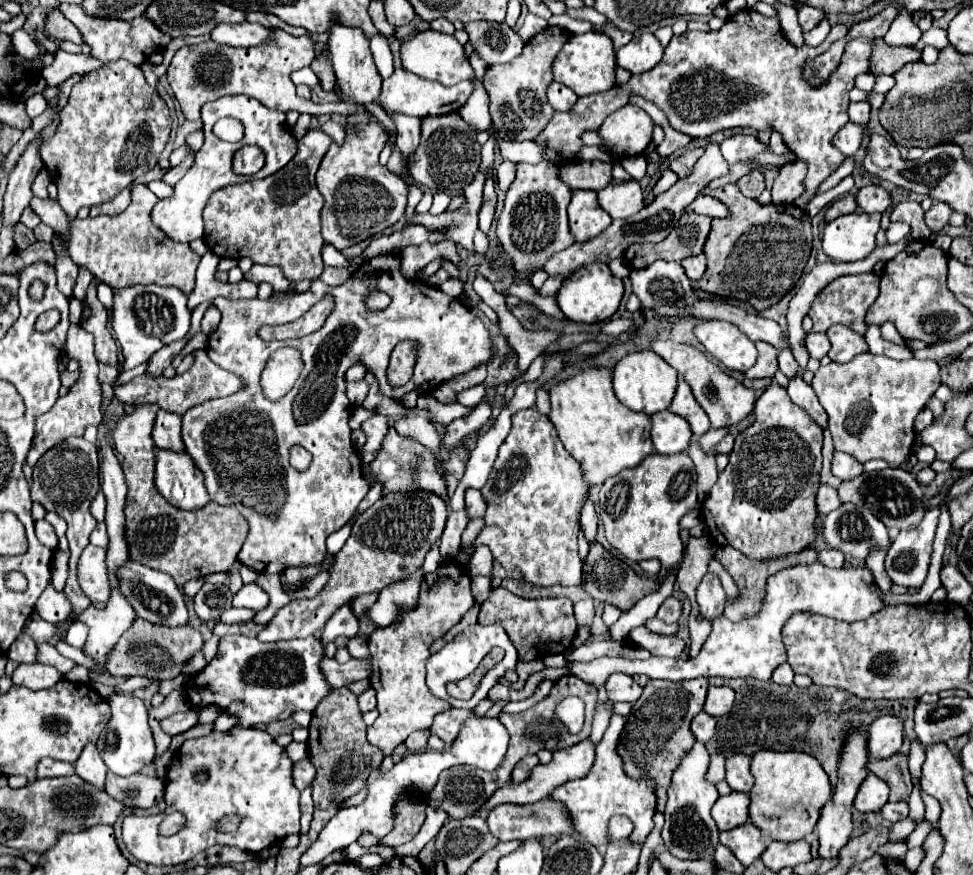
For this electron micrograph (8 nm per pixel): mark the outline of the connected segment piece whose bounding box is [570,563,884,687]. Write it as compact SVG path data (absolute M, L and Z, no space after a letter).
M812 563L804 567L788 567L772 579L768 579L766 599L760 613L752 619L742 619L738 623L728 621L726 617L718 617L712 621L712 633L708 635L700 655L696 659L670 659L670 657L650 657L646 661L630 661L630 659L610 659L600 657L590 663L574 663L572 675L592 683L594 687L604 685L604 681L612 673L636 675L644 673L650 679L670 679L684 681L696 677L714 677L720 675L724 679L732 677L754 677L768 681L772 671L786 662L786 649L782 640L782 627L789 617L798 612L818 613L824 617L832 617L838 621L862 621L874 613L878 613L884 603L876 595L872 573L866 567L842 567L830 569L822 563Z

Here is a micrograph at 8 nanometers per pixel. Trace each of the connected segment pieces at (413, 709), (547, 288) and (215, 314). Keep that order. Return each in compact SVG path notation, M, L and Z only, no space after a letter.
M428 573L424 575L420 595L416 601L416 611L404 611L398 615L394 625L376 629L368 637L368 647L374 657L374 687L378 691L378 719L368 727L368 741L376 745L384 755L392 755L394 747L404 743L412 731L430 729L434 717L440 711L452 709L444 699L438 699L426 687L426 659L430 657L430 645L446 635L474 605L472 589L468 585L466 573L456 573L456 581L450 575Z
M552 275L552 277L548 277L546 281L544 281L544 285L542 285L542 295L550 295L550 297L556 297L556 293L558 293L558 289L560 289L560 285L562 285L562 277L558 277L558 275Z
M210 303L208 309L206 309L206 313L204 313L204 319L202 319L202 331L206 335L210 335L212 331L216 331L218 323L220 323L220 311L216 309L214 303Z

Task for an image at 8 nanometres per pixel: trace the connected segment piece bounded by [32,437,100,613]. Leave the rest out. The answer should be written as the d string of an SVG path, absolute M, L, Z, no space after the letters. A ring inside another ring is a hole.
M68 437L50 451L46 451L32 471L32 501L38 501L44 509L56 511L68 523L68 543L70 543L70 577L64 589L64 595L70 599L76 613L84 611L90 605L90 599L82 593L78 585L78 559L88 545L88 535L96 527L96 519L90 513L90 503L100 489L98 477L98 447L84 437Z

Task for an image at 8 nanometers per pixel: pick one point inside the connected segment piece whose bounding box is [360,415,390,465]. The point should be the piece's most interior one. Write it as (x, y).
(375, 428)

